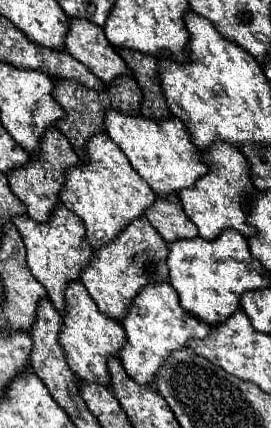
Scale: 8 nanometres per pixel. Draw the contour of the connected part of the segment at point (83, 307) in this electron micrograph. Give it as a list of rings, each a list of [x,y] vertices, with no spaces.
[[[74,281],[74,285],[66,289],[66,313],[62,319],[64,321],[62,321],[58,343],[64,349],[66,363],[70,365],[70,369],[82,381],[94,381],[108,387],[110,385],[110,375],[106,367],[108,355],[118,355],[120,347],[126,343],[122,325],[116,319],[110,319],[108,315],[104,315],[96,307],[96,303],[92,301],[92,297],[88,295],[88,291],[80,281]]]

